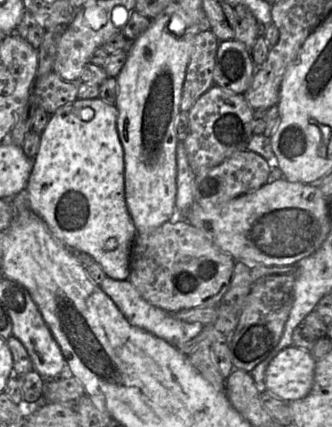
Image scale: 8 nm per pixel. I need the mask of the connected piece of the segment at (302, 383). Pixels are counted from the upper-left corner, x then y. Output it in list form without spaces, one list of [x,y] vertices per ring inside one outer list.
[[[293,345],[284,348],[271,360],[266,369],[265,390],[285,402],[306,397],[313,387],[316,361],[308,350]]]

